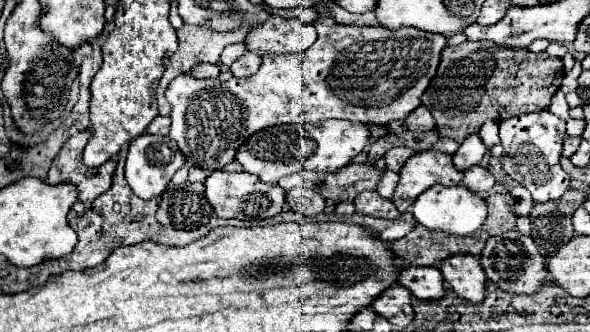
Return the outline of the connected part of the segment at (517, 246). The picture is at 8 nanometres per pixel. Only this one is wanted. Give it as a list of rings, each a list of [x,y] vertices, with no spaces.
[[[516,229],[490,237],[480,253],[480,263],[490,281],[494,281],[500,289],[516,293],[516,295],[534,293],[540,287],[540,283],[546,281],[546,277],[548,277],[544,259],[538,251],[538,247],[534,245],[534,239],[530,235],[516,235]]]

